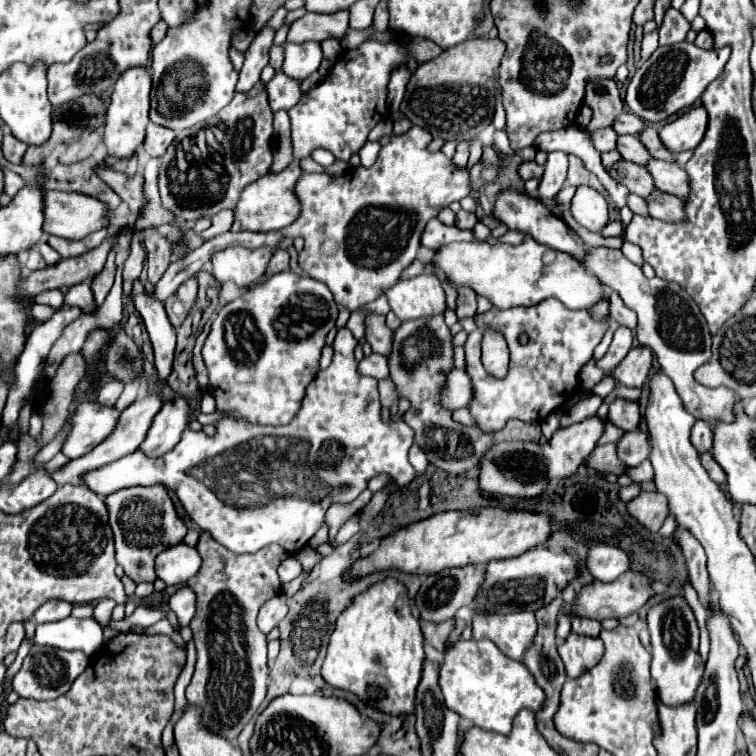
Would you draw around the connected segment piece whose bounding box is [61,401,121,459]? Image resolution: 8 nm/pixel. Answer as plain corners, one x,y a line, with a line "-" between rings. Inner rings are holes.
83,401
77,405
71,421
73,429
67,435
63,453
69,459
77,459
95,449
113,431
121,411
117,407
101,407
95,401

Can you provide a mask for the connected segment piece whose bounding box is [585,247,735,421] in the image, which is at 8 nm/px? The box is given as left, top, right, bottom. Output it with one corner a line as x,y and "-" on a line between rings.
589,247
585,255
585,267
589,273
597,275
605,287
617,291
625,305
637,313
637,339
657,355
661,369
675,383
685,409
701,421
731,421
735,393
727,387
705,387
695,379
695,371
711,359
711,335
697,303
687,293
683,293
677,283
665,283
665,279
659,277
647,279
641,267
631,263
621,253
621,249

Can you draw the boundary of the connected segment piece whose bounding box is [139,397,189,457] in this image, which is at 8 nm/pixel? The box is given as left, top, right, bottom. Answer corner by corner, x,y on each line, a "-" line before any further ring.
183,397
163,403
163,409
159,411
159,415
155,415
155,421
139,449
149,457
159,457
171,451
177,445
183,429
187,427
187,415
189,405

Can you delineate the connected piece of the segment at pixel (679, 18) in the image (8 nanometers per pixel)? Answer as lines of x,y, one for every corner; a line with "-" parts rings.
665,11
663,23
659,27
659,45
675,45
681,43
687,35
691,25
685,21
685,17
679,11

